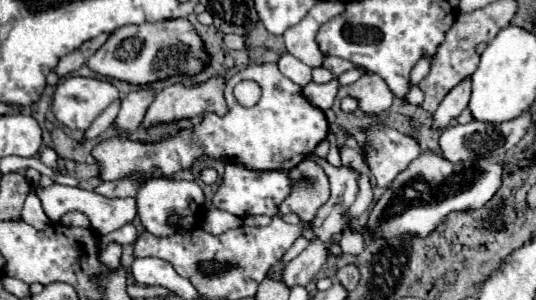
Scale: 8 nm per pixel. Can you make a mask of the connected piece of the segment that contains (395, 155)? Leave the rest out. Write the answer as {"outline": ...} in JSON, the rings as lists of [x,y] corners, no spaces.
{"outline":[[[376,124],[374,128],[364,132],[366,146],[366,164],[376,180],[376,186],[388,186],[416,156],[420,156],[422,148],[416,138],[408,134],[400,134],[394,128],[386,128]]]}

